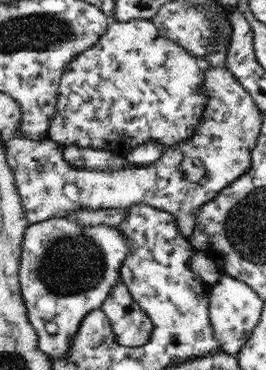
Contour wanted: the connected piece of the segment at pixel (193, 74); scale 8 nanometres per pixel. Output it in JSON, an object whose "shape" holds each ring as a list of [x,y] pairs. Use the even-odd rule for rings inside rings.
{"shape":[[[152,20],[111,21],[98,43],[71,61],[63,77],[58,113],[48,135],[64,146],[108,150],[119,155],[150,140],[158,140],[168,149],[190,138],[200,125],[208,103],[208,92],[203,89],[204,74],[210,67],[203,58],[194,56],[172,38],[164,37]]]}

